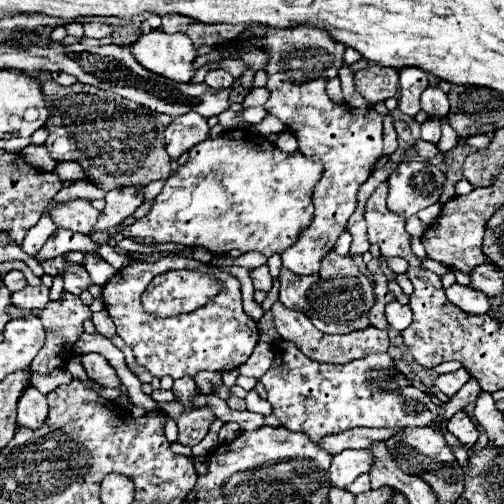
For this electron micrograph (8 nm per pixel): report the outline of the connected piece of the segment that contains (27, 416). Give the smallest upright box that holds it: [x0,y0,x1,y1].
[17,386,47,430]

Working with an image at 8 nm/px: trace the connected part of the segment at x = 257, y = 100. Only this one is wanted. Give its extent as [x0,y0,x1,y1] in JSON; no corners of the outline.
[243,88,269,108]

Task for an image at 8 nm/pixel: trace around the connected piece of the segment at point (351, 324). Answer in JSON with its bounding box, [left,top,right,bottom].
[279,252,375,334]

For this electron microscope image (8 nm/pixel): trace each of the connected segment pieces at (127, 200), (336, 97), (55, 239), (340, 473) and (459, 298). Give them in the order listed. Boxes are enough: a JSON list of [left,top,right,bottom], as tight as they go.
[[97,186,145,230],[325,78,343,104],[35,230,101,262],[331,450,375,488],[445,284,493,314]]

